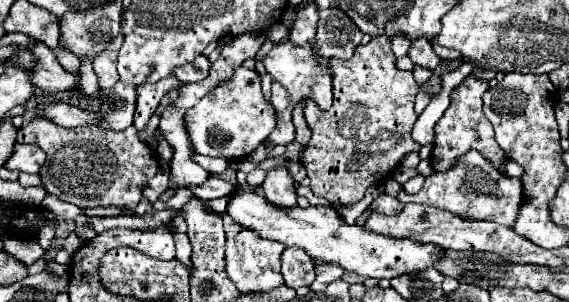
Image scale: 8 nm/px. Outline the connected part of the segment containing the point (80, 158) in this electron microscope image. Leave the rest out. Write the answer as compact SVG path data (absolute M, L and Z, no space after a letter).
M32 119L18 129L18 143L36 143L44 153L46 161L40 167L44 189L60 201L86 207L108 207L118 205L134 209L142 199L146 183L160 171L156 151L140 141L138 129L132 125L124 133L104 131L100 127L60 127L50 119Z

